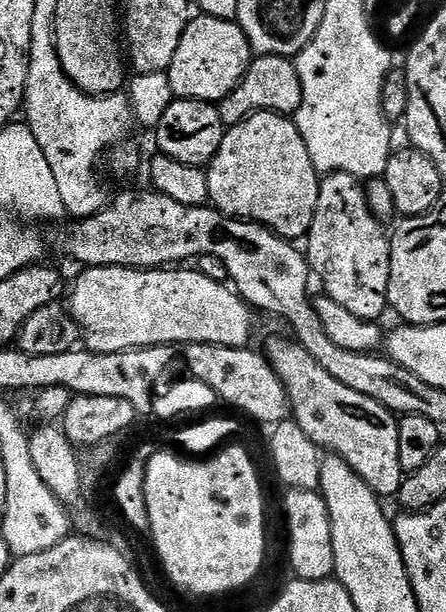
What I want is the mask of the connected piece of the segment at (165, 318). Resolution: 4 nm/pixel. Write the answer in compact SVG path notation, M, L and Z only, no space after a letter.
M85 267L84 272L76 280L76 285L71 285L70 311L80 327L83 343L89 352L125 352L131 348L158 348L161 346L187 346L189 344L217 344L218 346L230 346L231 348L242 348L249 343L252 336L253 309L240 299L240 293L233 290L227 283L212 281L206 274L191 270L191 272L180 272L184 270L141 270L138 268L89 268Z

